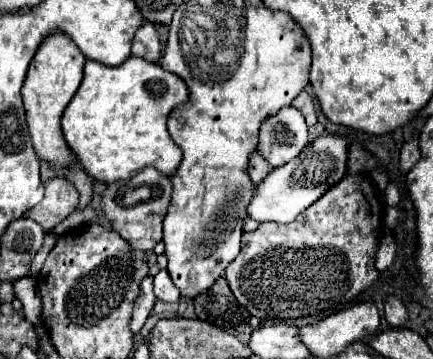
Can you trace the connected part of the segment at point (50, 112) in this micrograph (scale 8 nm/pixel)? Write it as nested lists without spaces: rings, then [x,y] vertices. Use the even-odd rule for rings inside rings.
[[[53,34],[45,38],[43,44],[39,46],[29,66],[23,90],[21,90],[23,104],[27,110],[27,126],[29,126],[29,134],[33,140],[33,148],[39,160],[47,162],[49,166],[57,170],[67,170],[79,164],[79,158],[67,146],[65,136],[61,132],[61,116],[83,80],[83,64],[85,64],[85,56],[81,56],[79,48],[69,40],[69,36]]]

